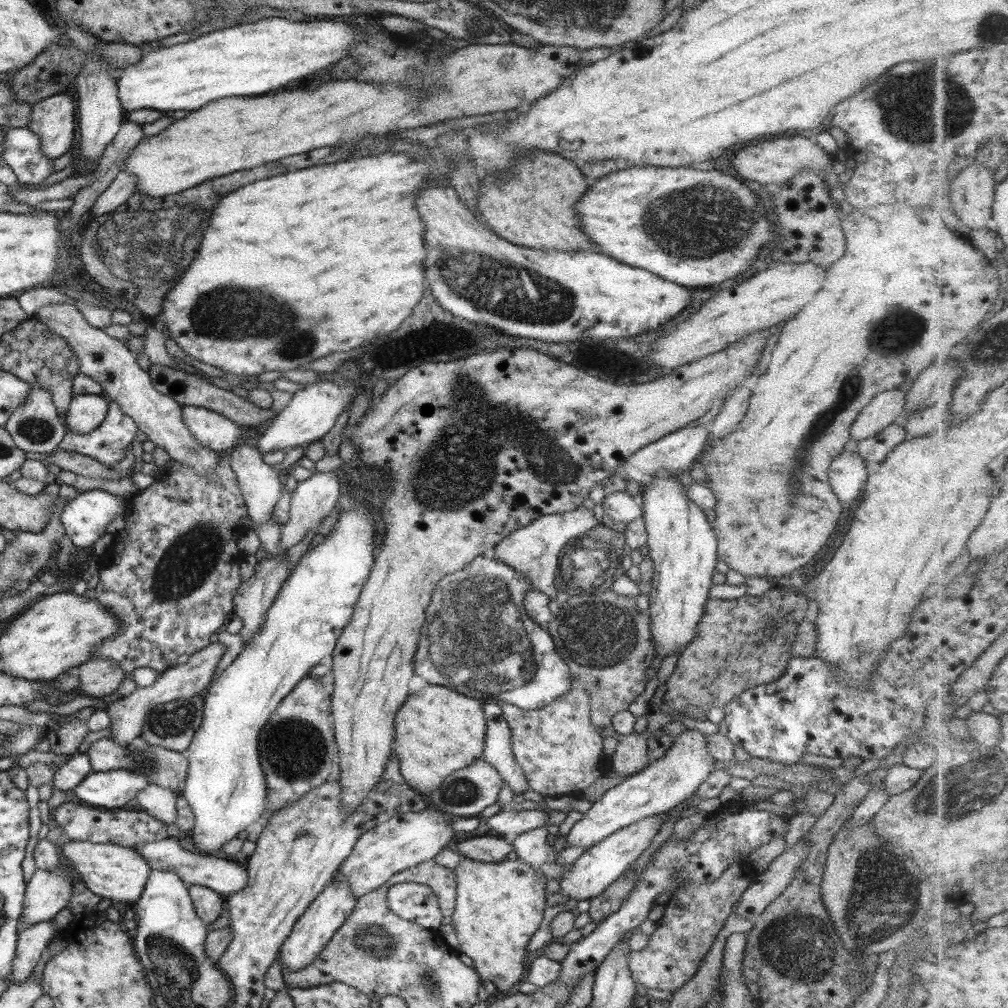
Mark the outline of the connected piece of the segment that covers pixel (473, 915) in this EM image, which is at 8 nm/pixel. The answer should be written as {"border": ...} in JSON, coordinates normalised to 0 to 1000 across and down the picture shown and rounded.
{"border":[[[459,851],[450,861],[452,868],[452,897],[448,916],[453,925],[456,937],[454,945],[465,948],[469,960],[476,968],[475,992],[491,992],[500,985],[506,987],[512,983],[518,974],[520,954],[527,941],[530,926],[540,917],[540,904],[543,900],[542,877],[543,872],[534,863],[530,863],[519,853],[506,853],[504,851],[494,855],[478,855]]]}

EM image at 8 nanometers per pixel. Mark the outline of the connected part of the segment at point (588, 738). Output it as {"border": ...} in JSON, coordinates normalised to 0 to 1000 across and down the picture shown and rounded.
{"border":[[[574,681],[568,683],[548,698],[530,704],[516,702],[503,697],[498,692],[493,696],[506,721],[510,755],[518,761],[518,766],[522,770],[522,776],[524,776],[526,784],[539,791],[554,792],[563,789],[563,791],[574,792],[583,781],[597,771],[598,730],[595,730],[587,719],[585,693],[586,690],[577,681]]]}

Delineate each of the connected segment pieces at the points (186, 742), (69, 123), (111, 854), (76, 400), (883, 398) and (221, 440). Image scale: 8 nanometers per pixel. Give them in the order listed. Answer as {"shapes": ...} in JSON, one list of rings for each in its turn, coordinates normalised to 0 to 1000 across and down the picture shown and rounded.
{"shapes":[[[[202,688],[187,692],[175,692],[175,694],[155,699],[146,706],[139,730],[151,740],[161,740],[161,742],[184,748],[194,726],[200,720],[202,699]]],[[[58,92],[34,103],[28,127],[42,139],[42,151],[51,158],[65,153],[73,143],[75,106],[70,92]]],[[[69,833],[60,842],[68,855],[67,859],[77,865],[79,874],[92,887],[131,899],[141,890],[151,862],[137,844],[111,836],[93,837],[92,834],[77,833]]],[[[74,391],[63,414],[70,428],[87,431],[105,416],[108,398],[103,392]]],[[[890,385],[872,389],[845,420],[843,431],[849,438],[863,435],[883,421],[891,419],[897,412],[898,390]]],[[[181,404],[181,419],[190,428],[193,436],[212,448],[229,448],[243,437],[254,437],[259,426],[242,425],[226,415],[200,404]]]]}

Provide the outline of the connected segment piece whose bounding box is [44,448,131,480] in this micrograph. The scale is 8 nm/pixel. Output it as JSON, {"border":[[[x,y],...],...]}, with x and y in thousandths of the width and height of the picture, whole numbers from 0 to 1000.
{"border":[[[59,444],[52,448],[51,453],[44,456],[44,459],[46,461],[55,460],[62,466],[68,466],[85,474],[98,474],[99,476],[117,476],[130,470],[130,467],[117,470],[117,466],[114,467],[109,463],[103,462],[94,454],[86,453],[73,447],[65,448]]]}

